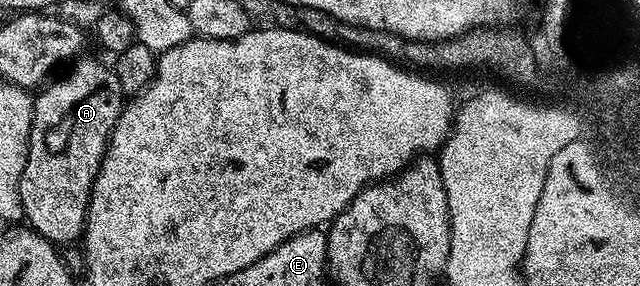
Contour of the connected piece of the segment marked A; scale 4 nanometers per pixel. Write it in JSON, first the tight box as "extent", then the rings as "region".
{"extent":[19,58,125,245],"region":[[[76,58],[66,68],[64,79],[52,78],[40,95],[34,96],[29,149],[19,186],[23,219],[56,245],[74,244],[82,236],[91,190],[125,106],[121,81],[114,70],[99,59],[83,58]]]}

